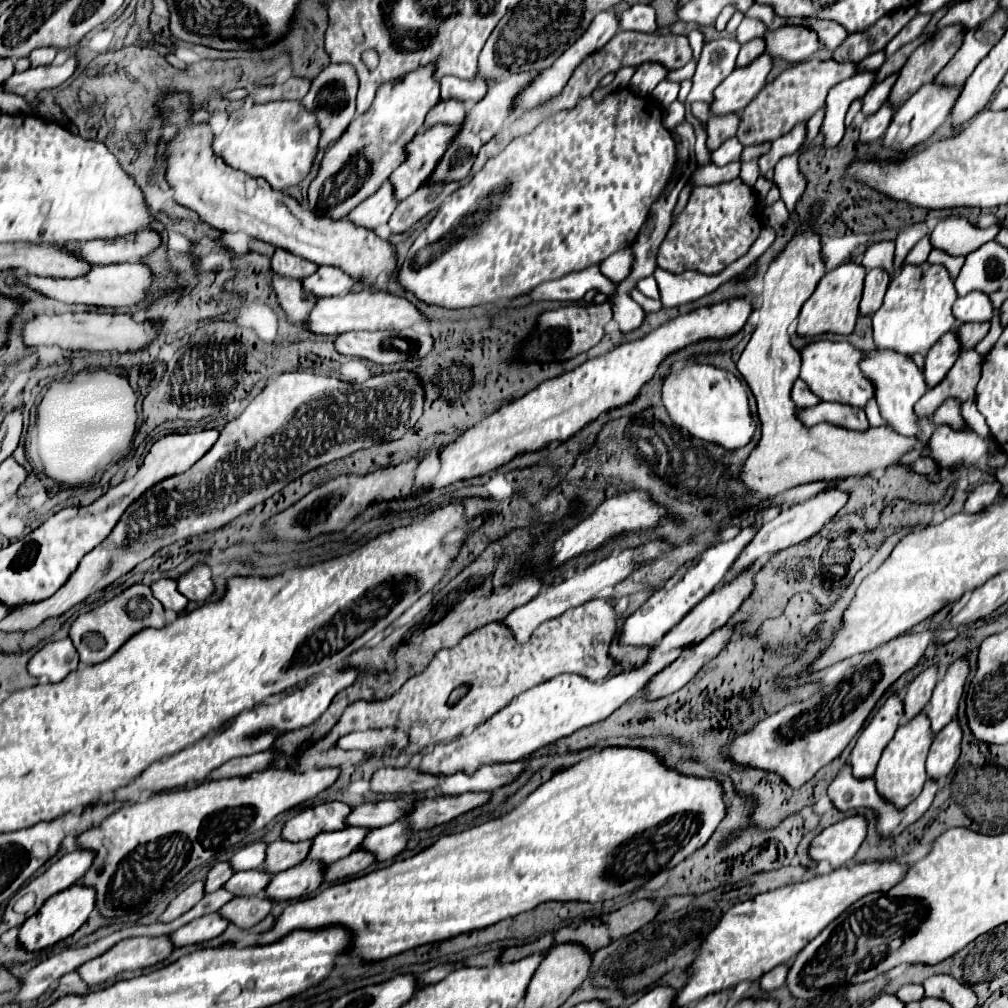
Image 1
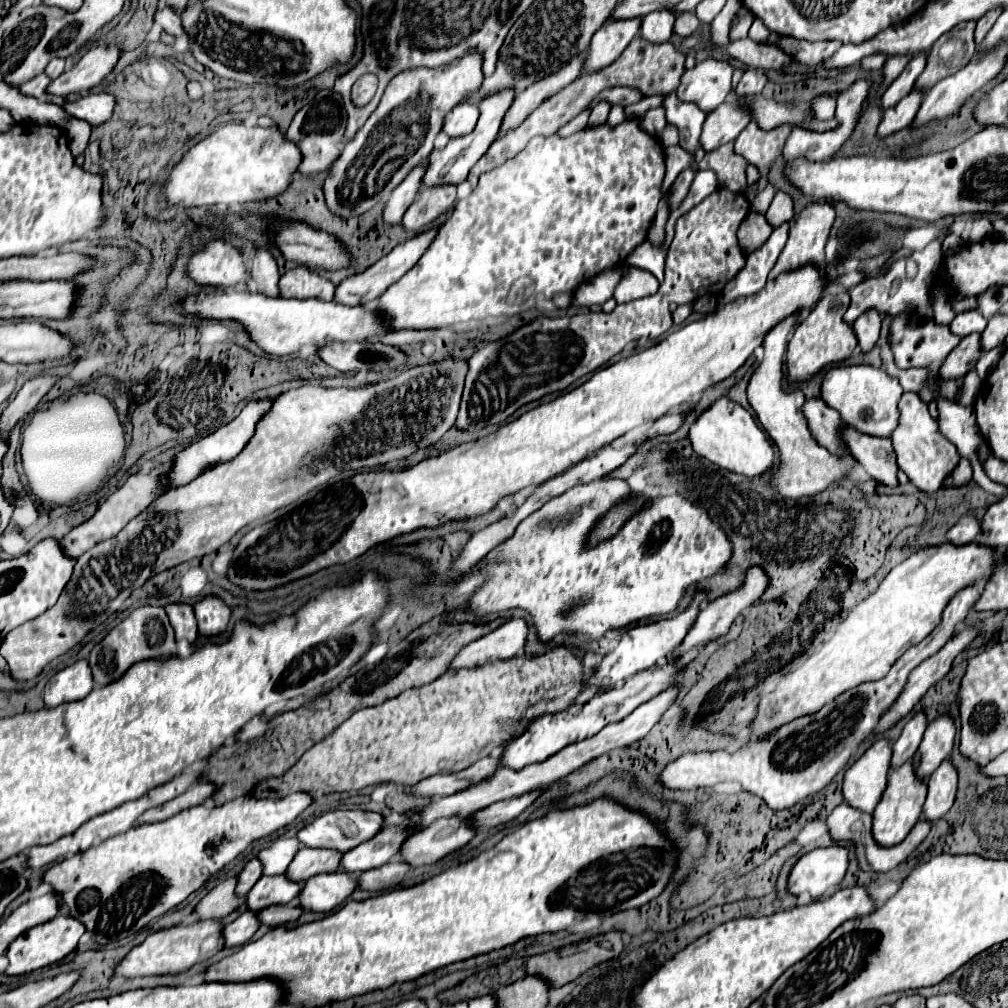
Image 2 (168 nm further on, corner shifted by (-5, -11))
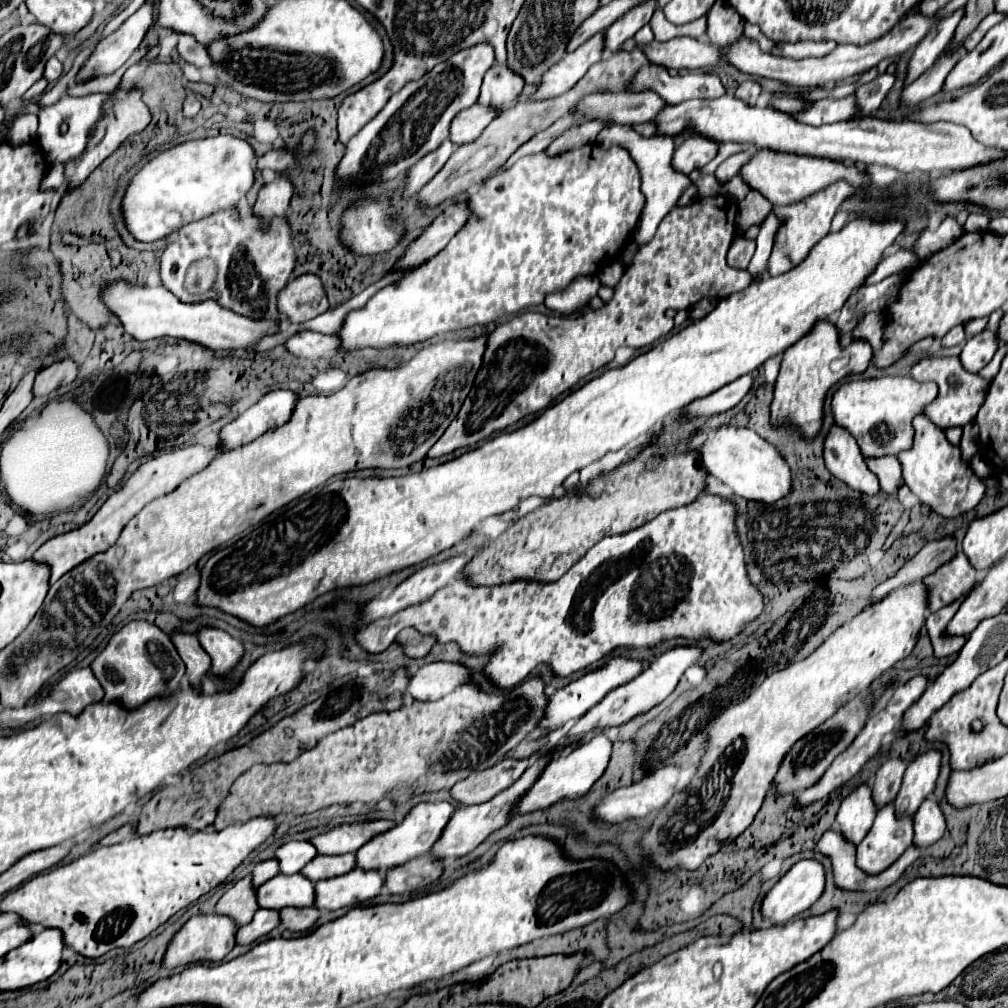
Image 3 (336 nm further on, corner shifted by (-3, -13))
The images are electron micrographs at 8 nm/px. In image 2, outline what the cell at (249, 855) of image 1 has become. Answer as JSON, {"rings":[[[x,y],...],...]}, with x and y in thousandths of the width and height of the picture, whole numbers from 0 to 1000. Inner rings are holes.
{"rings":[[[274,832],[266,842],[260,842],[256,852],[262,856],[262,868],[280,868],[298,842],[296,832]]]}

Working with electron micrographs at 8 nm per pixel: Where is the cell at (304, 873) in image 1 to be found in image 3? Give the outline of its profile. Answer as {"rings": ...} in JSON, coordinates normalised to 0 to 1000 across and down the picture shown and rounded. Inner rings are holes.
{"rings":[[[349,862],[347,866],[315,874],[312,898],[315,902],[325,902],[325,904],[351,900],[373,890],[377,882],[379,882],[377,864]]]}

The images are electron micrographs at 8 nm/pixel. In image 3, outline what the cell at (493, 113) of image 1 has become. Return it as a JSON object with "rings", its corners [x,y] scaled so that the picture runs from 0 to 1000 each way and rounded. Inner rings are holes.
{"rings":[[[593,33],[585,37],[585,41],[577,43],[569,53],[563,53],[556,63],[552,63],[540,76],[538,84],[534,84],[534,92],[530,92],[530,100],[546,98],[562,92],[565,86],[573,82],[573,78],[579,76],[579,72],[597,59],[597,37],[599,33]]]}

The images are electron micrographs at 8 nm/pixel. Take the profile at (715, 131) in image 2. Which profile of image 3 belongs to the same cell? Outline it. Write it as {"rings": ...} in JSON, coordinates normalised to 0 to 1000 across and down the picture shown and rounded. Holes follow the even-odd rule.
{"rings":[[[688,134],[687,138],[681,138],[677,144],[671,146],[667,166],[675,172],[687,172],[706,160],[712,152],[712,140],[696,134]]]}

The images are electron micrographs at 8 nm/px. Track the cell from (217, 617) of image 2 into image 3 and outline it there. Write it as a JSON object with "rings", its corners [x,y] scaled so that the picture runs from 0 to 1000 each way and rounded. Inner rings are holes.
{"rings":[[[200,622],[196,624],[196,636],[200,644],[210,652],[210,666],[214,670],[226,668],[236,654],[240,652],[240,638],[230,634],[224,626],[220,624],[210,624],[210,622]]]}

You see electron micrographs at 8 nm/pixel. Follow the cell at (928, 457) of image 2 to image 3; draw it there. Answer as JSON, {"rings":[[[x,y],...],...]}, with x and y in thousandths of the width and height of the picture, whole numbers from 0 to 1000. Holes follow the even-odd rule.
{"rings":[[[919,412],[907,414],[907,441],[891,449],[891,457],[895,461],[897,479],[903,487],[913,495],[913,499],[925,503],[937,513],[948,513],[966,505],[976,491],[976,479],[952,455],[952,443],[946,443],[935,426],[931,426]]]}

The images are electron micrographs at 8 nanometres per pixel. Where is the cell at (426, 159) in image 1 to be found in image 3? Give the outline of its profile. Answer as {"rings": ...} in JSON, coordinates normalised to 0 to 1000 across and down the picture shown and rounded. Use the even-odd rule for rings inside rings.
{"rings":[[[490,64],[480,76],[474,102],[490,104],[494,114],[498,114],[502,108],[508,108],[514,102],[518,86],[520,80],[516,74],[506,70],[502,64]]]}

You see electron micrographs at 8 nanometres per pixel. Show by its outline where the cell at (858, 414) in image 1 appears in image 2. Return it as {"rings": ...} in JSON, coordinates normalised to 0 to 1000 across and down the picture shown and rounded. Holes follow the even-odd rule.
{"rings":[[[839,424],[837,438],[841,439],[841,445],[847,449],[847,455],[861,467],[861,471],[865,471],[865,475],[881,483],[891,481],[891,473],[889,473],[891,461],[883,436],[863,434]]]}

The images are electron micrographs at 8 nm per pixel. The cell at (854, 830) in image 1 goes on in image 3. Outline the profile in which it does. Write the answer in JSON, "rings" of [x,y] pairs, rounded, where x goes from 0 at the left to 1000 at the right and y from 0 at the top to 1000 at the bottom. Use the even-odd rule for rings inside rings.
{"rings":[[[796,852],[790,858],[786,858],[784,864],[780,868],[776,868],[774,874],[758,890],[758,894],[756,894],[756,908],[760,912],[764,912],[764,914],[768,912],[766,916],[770,916],[770,918],[778,918],[786,910],[790,910],[792,906],[800,904],[806,896],[810,896],[813,892],[813,888],[817,886],[817,878],[819,878],[817,858],[812,852]]]}

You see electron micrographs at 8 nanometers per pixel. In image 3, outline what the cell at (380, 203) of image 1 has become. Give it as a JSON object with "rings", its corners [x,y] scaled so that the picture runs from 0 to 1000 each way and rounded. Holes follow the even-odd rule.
{"rings":[[[440,140],[431,152],[425,152],[423,156],[419,156],[403,174],[403,182],[401,182],[401,197],[411,195],[442,162],[442,158],[448,154],[450,146],[446,140]]]}

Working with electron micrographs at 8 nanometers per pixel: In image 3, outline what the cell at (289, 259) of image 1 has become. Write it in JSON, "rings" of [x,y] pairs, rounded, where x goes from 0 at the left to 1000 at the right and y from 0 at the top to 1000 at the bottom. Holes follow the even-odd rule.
{"rings":[[[298,273],[288,277],[276,291],[276,309],[290,320],[302,320],[325,309],[325,297],[313,273]]]}

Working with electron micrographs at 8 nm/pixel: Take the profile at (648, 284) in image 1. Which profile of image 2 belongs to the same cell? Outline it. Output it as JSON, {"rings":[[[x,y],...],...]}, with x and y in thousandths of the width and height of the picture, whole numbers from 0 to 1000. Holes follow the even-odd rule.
{"rings":[[[621,265],[621,273],[612,283],[609,297],[612,302],[617,302],[649,293],[651,289],[653,289],[653,279],[647,271],[631,265]]]}

